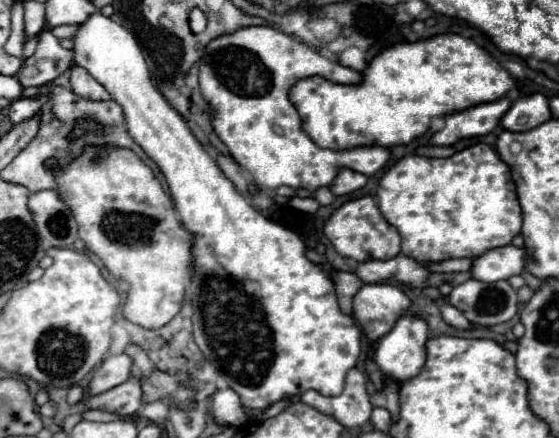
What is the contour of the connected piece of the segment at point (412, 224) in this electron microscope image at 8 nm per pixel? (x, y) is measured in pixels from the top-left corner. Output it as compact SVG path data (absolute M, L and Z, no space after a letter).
M483 143L467 147L449 159L431 159L423 155L399 159L379 181L377 205L383 217L401 235L401 253L415 261L439 263L457 257L475 259L491 249L509 245L521 231L521 207L517 193L513 193L513 181L509 181L509 167Z

